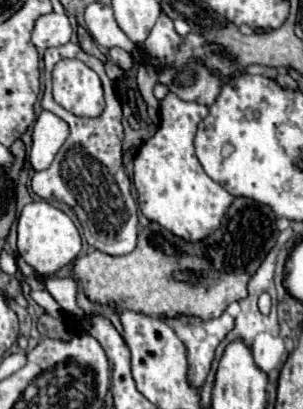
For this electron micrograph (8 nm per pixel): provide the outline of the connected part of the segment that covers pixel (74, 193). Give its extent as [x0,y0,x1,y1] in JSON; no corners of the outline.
[32,42,138,256]

